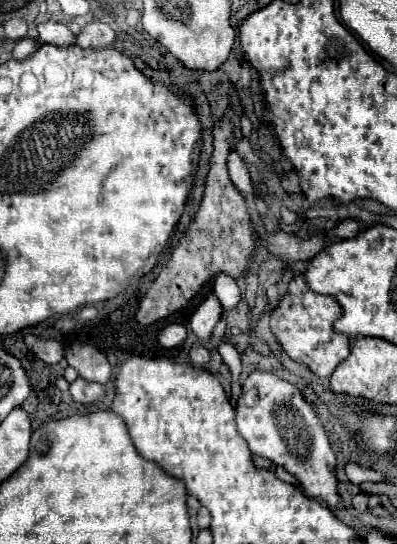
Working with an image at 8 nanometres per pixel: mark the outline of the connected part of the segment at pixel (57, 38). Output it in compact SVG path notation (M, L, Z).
M43 22L39 24L39 42L41 44L75 44L75 34L61 22Z

